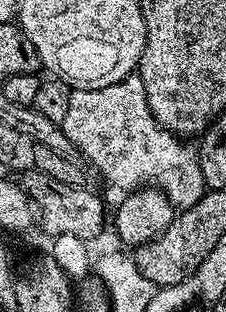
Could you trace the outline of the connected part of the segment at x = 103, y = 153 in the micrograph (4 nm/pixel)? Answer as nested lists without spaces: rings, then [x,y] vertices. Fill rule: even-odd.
[[[137,74],[124,78],[112,86],[104,86],[100,90],[75,88],[68,98],[68,114],[64,114],[62,123],[64,134],[74,144],[79,153],[83,152],[98,167],[98,172],[106,180],[111,180],[122,190],[141,190],[153,186],[164,195],[175,209],[191,208],[200,202],[208,189],[204,182],[204,174],[200,170],[200,162],[195,145],[181,136],[175,136],[166,128],[161,128],[152,110],[148,106],[148,94],[144,90],[144,82]]]

